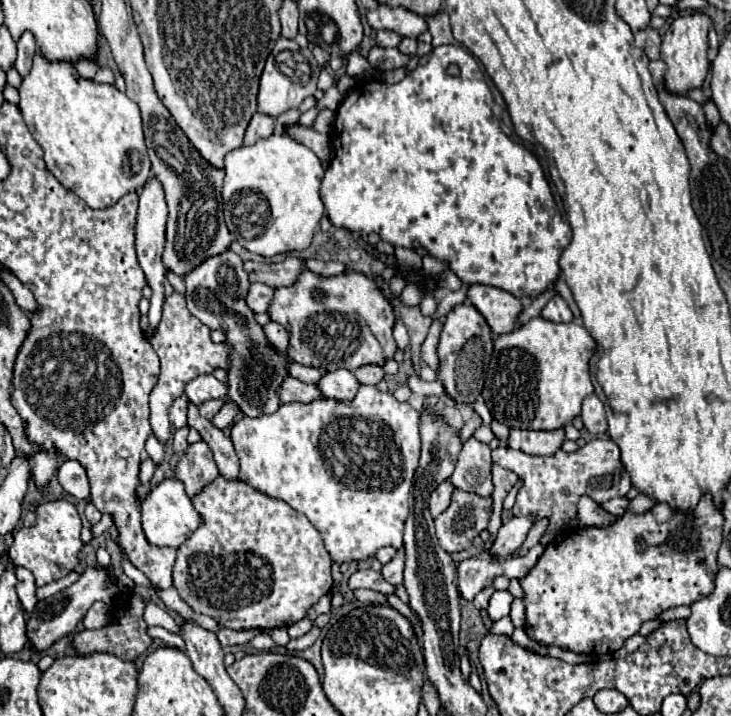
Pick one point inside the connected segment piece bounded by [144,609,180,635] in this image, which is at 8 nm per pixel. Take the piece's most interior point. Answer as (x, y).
(160, 617)

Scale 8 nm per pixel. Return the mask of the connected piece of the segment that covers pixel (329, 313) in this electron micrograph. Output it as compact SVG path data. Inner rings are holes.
M352 269L334 277L302 271L292 287L274 289L268 315L290 331L286 355L306 367L354 371L362 365L384 365L398 349L392 337L396 323L394 307L374 279Z

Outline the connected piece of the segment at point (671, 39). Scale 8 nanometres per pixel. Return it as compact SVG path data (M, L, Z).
M696 11L696 13L682 13L678 19L674 19L668 27L668 31L662 37L662 61L668 65L664 83L670 93L684 95L688 89L700 87L710 61L708 61L708 31L712 29L712 17L708 13Z

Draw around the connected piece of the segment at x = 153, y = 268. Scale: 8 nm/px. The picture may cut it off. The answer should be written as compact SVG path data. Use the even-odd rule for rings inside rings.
M150 177L148 183L142 187L140 191L140 205L138 205L138 223L136 223L136 253L138 253L138 261L140 267L146 273L148 285L152 287L152 297L150 297L150 311L148 311L148 319L150 319L150 329L146 337L152 337L154 329L160 323L160 313L162 313L162 303L164 303L164 283L166 283L166 271L164 271L164 263L162 263L162 253L164 253L164 235L166 235L166 217L168 217L168 209L166 209L166 199L164 199L164 189L162 183L156 177Z

